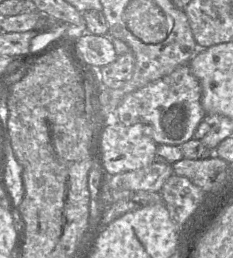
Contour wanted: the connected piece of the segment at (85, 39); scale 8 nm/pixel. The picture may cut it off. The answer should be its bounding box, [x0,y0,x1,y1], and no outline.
[74,32,118,67]

